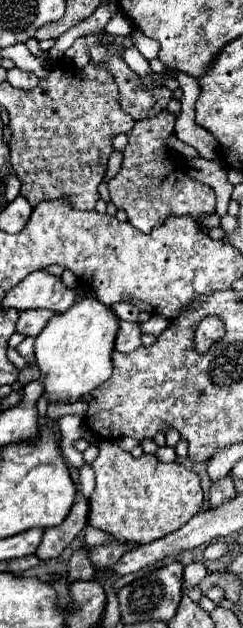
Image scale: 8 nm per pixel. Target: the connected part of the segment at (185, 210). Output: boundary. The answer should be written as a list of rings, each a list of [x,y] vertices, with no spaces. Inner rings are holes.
[[[167,110],[159,112],[155,118],[135,122],[135,128],[127,134],[129,144],[123,150],[123,166],[119,174],[113,180],[109,180],[111,202],[117,208],[123,208],[129,216],[129,222],[139,230],[151,230],[153,226],[161,224],[169,214],[175,216],[191,214],[199,224],[201,214],[215,212],[213,188],[211,194],[205,194],[205,202],[203,202],[203,192],[201,192],[203,188],[199,186],[207,186],[207,184],[189,178],[181,158],[175,158],[175,154],[171,154],[171,150],[167,148],[167,138],[173,134],[173,126],[175,126],[175,116]]]

